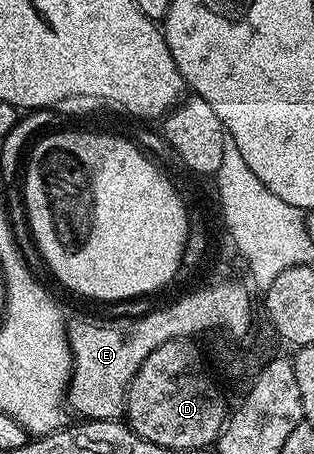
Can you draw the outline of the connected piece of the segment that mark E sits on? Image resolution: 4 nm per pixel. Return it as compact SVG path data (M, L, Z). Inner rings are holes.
M222 285L222 289L209 289L205 292L190 291L187 297L166 305L163 309L154 309L147 317L118 317L113 321L110 317L78 317L71 320L66 327L66 338L70 344L72 368L70 371L70 388L68 405L82 419L91 421L116 421L126 412L126 388L132 383L136 371L140 371L140 363L156 351L156 347L168 343L182 333L198 335L199 329L208 327L225 327L234 329L234 333L242 333L246 329L246 293L242 289L234 289L234 285Z

